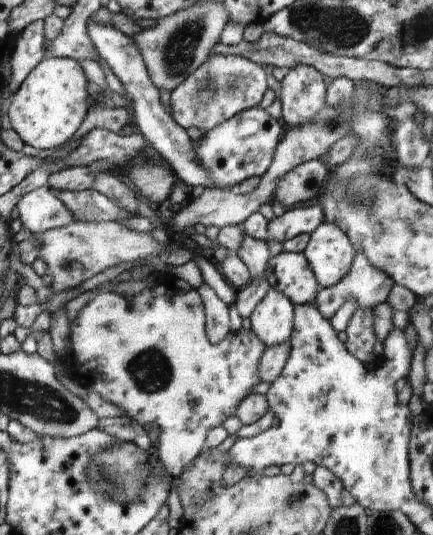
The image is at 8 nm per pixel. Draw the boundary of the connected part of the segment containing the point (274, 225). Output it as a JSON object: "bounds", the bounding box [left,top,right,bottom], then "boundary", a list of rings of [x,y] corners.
{"bounds":[267,202,325,243],"boundary":[[[315,202],[313,205],[301,205],[296,209],[288,209],[280,218],[270,221],[267,229],[267,240],[277,240],[280,243],[295,238],[296,235],[307,233],[312,235],[320,224],[325,222],[322,206]]]}

